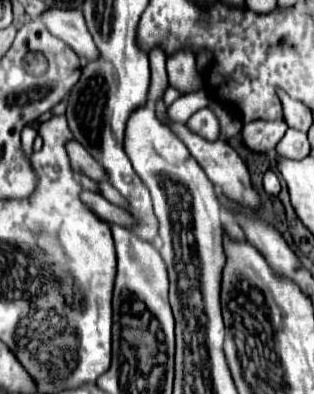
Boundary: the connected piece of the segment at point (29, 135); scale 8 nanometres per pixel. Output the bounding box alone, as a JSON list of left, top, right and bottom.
[21,127,37,155]

